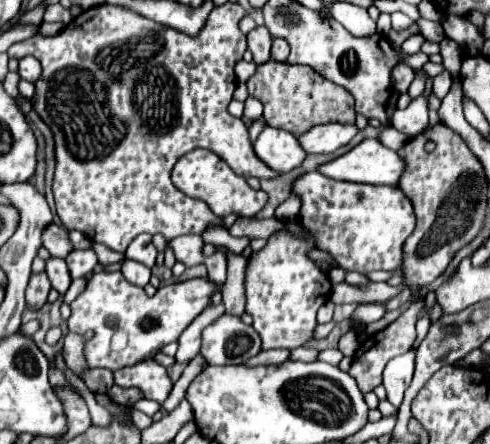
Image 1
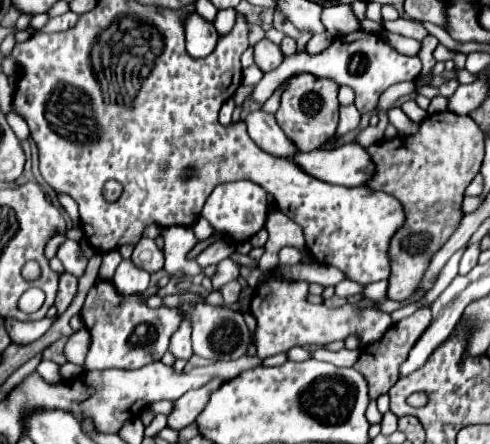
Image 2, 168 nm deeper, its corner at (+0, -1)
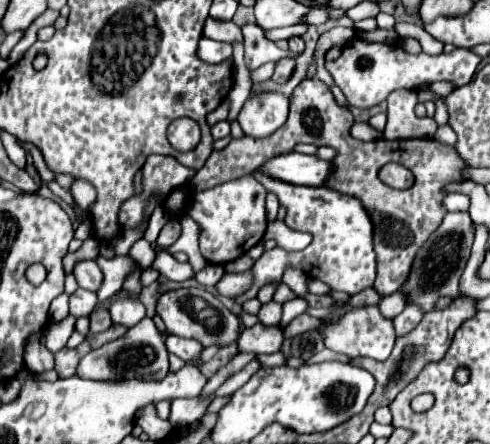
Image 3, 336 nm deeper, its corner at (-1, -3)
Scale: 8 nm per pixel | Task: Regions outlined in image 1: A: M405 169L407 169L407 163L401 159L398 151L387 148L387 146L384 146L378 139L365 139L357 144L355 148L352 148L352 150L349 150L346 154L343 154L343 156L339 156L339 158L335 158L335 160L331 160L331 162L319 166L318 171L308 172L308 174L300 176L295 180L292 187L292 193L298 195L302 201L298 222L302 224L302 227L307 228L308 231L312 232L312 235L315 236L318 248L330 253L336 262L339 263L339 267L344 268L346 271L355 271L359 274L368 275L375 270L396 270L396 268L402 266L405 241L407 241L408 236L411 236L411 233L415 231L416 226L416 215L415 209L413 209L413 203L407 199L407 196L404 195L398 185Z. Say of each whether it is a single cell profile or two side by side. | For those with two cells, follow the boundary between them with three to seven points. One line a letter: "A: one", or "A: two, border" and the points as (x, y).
A: two, border (317, 171), (334, 179), (397, 185)

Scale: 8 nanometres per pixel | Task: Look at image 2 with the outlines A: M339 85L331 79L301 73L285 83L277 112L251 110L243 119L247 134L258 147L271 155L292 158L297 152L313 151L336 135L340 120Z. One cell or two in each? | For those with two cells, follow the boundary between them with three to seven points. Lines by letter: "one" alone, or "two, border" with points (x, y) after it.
A: two, border (274, 114), (276, 123), (298, 151)

